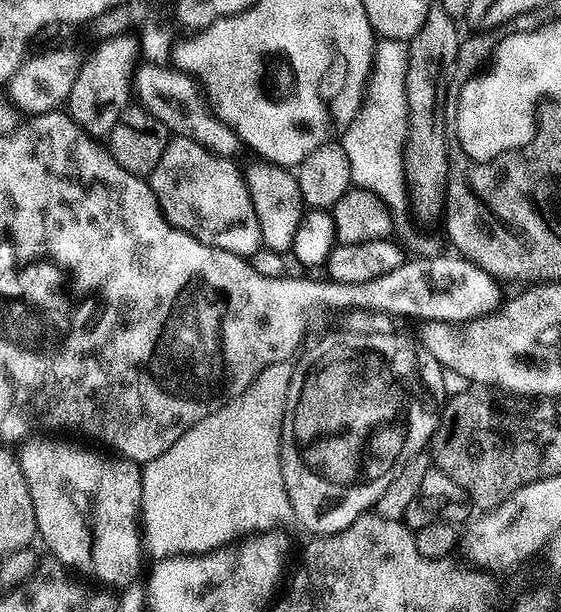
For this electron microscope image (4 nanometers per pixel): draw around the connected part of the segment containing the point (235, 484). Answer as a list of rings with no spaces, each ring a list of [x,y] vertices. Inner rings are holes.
[[[290,361],[272,363],[240,395],[200,419],[196,427],[184,431],[164,455],[145,462],[142,471],[142,512],[140,529],[147,546],[170,549],[174,555],[193,555],[220,549],[243,537],[271,530],[280,521],[290,521],[290,499],[282,474],[282,424],[286,414],[288,387],[294,365]]]

